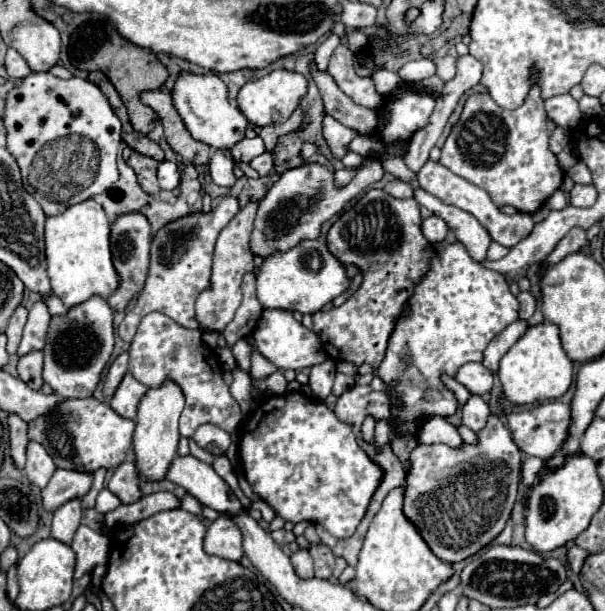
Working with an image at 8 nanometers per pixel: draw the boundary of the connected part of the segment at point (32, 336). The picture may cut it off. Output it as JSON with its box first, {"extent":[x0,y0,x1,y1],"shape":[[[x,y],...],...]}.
{"extent":[17,301,51,355],"shape":[[[37,301],[29,309],[29,319],[23,329],[23,339],[21,339],[17,355],[27,355],[35,349],[43,349],[49,325],[51,325],[51,315],[47,311],[47,305],[45,305],[45,301]]]}

